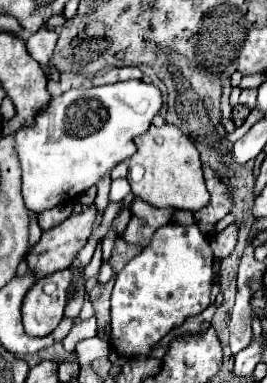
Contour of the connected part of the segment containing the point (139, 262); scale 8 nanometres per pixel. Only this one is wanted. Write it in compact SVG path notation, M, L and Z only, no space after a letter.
M170 223L158 229L152 243L128 261L116 277L112 291L112 347L124 355L148 355L174 327L202 313L210 305L212 265L210 241L196 225Z

